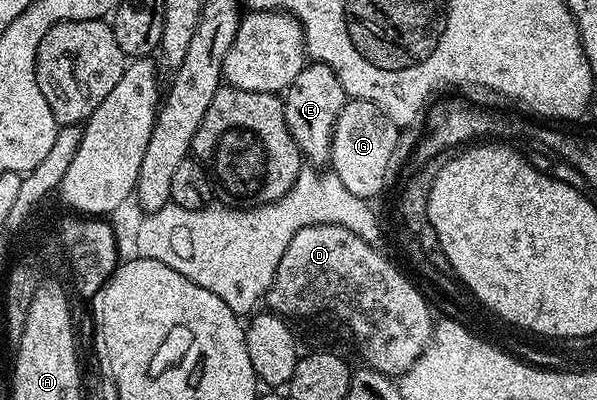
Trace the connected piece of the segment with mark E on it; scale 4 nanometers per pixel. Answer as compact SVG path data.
M306 62L305 68L291 81L291 85L283 92L285 120L293 140L302 156L310 164L328 164L333 154L333 130L337 128L337 118L347 101L347 96L339 77L325 63Z

